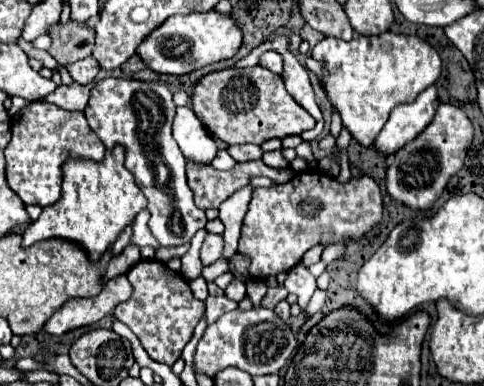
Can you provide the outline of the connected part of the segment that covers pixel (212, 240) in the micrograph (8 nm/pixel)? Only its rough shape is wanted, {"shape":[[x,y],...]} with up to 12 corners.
{"shape":[[209,234],[201,246],[203,266],[221,258],[225,240]]}

